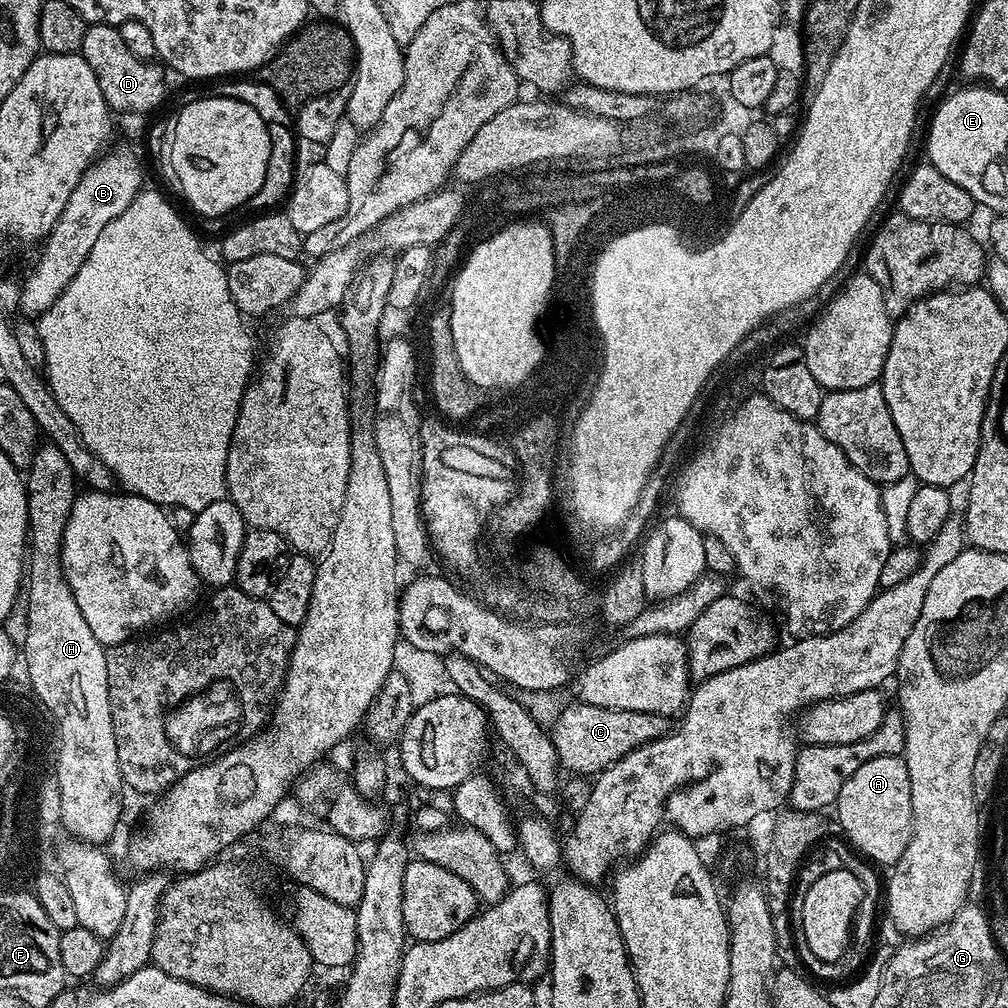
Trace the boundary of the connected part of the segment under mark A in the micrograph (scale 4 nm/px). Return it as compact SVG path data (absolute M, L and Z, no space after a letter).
M903 755L874 757L859 766L842 786L841 793L836 798L834 812L839 831L844 831L845 838L862 855L869 856L876 864L885 864L885 866L896 864L898 858L902 858L912 837L912 795L908 767Z

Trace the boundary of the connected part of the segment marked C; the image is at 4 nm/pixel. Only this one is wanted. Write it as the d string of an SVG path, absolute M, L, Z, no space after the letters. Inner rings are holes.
M581 702L573 703L563 707L561 716L550 729L561 769L569 768L572 774L599 774L614 762L618 762L618 758L630 754L630 750L657 740L670 730L670 720L666 716L634 710L604 709Z

